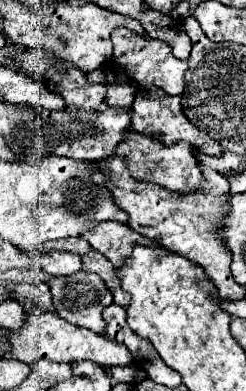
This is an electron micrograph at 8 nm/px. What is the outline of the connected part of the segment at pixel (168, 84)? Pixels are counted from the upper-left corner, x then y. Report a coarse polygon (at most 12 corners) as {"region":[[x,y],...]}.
{"region":[[112,31],[112,61],[138,85],[184,91],[186,61],[164,41]]}

